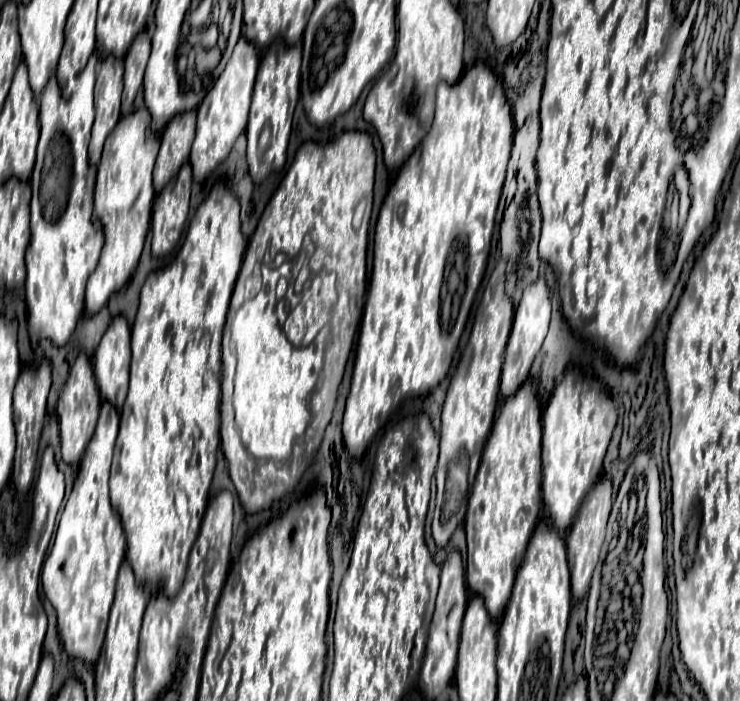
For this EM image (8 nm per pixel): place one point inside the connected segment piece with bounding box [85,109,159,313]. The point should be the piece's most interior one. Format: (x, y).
(124, 191)

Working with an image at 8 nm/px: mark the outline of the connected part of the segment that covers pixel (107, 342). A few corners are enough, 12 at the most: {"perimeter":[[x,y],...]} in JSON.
{"perimeter":[[111,319],[93,355],[101,397],[123,407],[131,329]]}

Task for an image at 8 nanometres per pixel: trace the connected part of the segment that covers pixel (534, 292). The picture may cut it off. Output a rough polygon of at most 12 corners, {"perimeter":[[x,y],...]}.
{"perimeter":[[543,277],[525,287],[505,351],[501,397],[529,377],[547,335]]}

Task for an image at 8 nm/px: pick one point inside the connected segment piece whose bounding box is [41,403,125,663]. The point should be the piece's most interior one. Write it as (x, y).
(79, 574)

